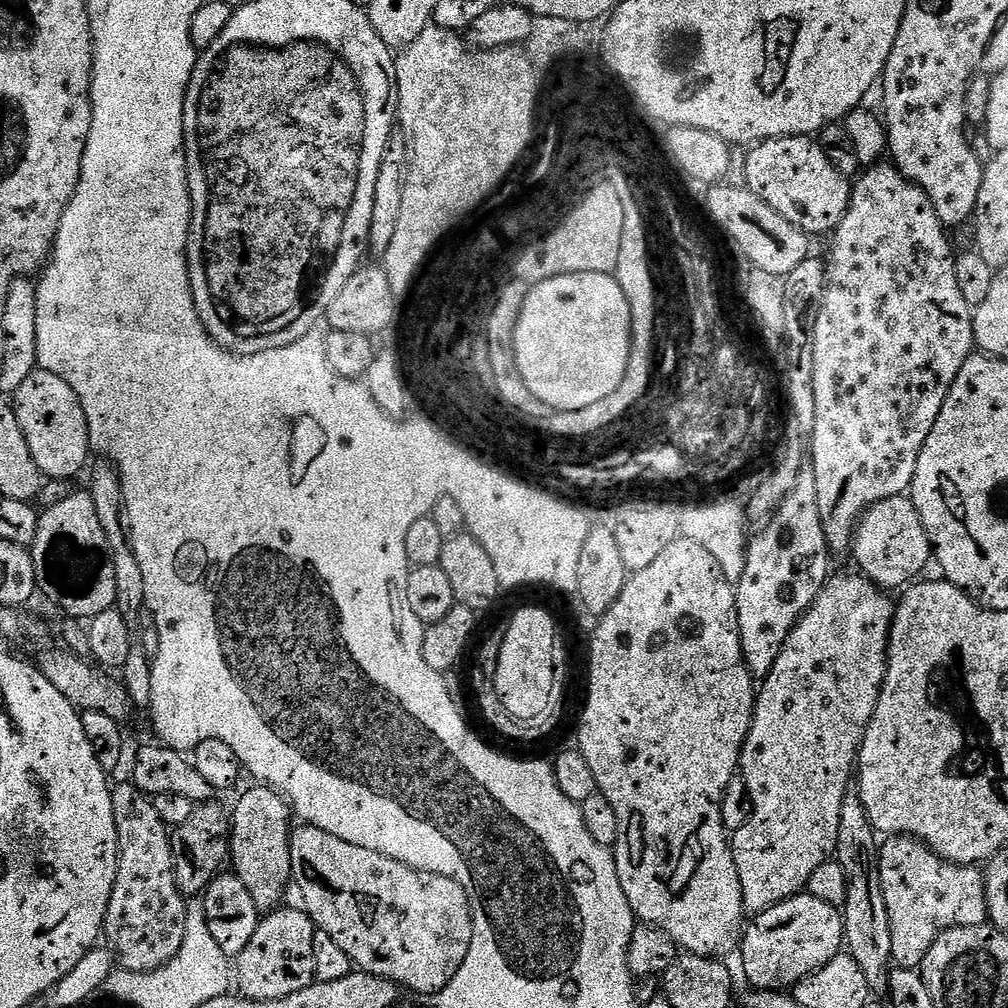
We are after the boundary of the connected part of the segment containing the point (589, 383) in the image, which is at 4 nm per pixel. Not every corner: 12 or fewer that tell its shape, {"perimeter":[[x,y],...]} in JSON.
{"perimeter":[[616,277],[529,287],[510,339],[535,399],[601,402],[626,374]]}

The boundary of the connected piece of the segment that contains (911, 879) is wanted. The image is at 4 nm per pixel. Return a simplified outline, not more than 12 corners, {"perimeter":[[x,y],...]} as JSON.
{"perimeter":[[907,836],[878,859],[892,958],[989,923],[979,867]]}

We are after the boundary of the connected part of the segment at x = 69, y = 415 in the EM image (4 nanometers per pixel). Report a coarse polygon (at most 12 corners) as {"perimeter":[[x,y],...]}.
{"perimeter":[[37,370],[14,393],[41,477],[69,481],[90,455],[78,394]]}

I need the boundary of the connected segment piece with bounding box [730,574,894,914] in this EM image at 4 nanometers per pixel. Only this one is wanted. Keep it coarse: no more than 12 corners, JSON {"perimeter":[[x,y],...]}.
{"perimeter":[[833,575],[752,711],[744,910],[807,889],[880,697],[894,600]]}

